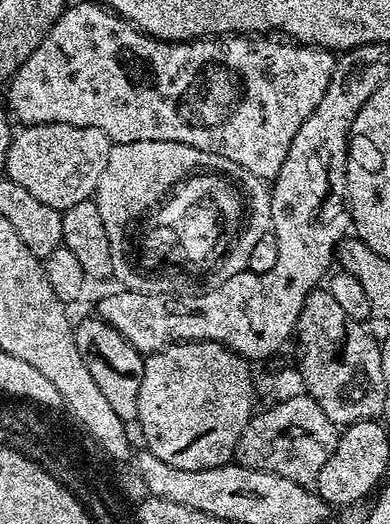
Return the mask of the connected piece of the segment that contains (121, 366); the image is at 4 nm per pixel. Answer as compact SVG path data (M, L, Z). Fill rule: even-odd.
M99 319L85 321L73 331L73 343L80 352L94 384L100 390L107 404L117 417L123 413L130 414L135 407L136 395L139 392L138 373L143 370L143 359L140 352L124 341L119 331Z

